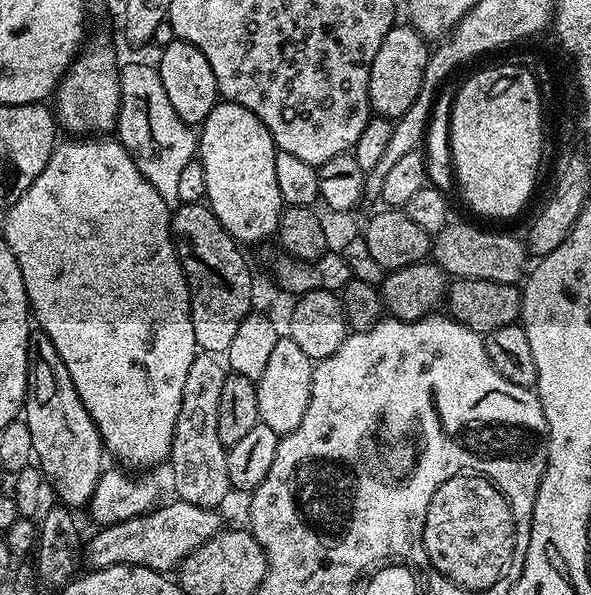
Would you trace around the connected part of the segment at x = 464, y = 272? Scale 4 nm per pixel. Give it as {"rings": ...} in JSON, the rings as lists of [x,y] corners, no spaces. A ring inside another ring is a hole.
{"rings":[[[452,221],[444,224],[431,241],[432,260],[444,273],[453,279],[475,278],[505,284],[514,284],[520,280],[527,258],[522,242],[520,244],[507,233],[485,231],[461,221]]]}

